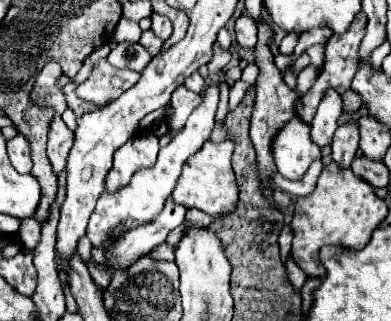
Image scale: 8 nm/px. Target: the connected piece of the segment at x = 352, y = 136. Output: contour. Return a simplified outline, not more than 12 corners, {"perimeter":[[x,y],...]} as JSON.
{"perimeter":[[357,120],[341,124],[335,132],[331,156],[349,168],[359,146]]}

